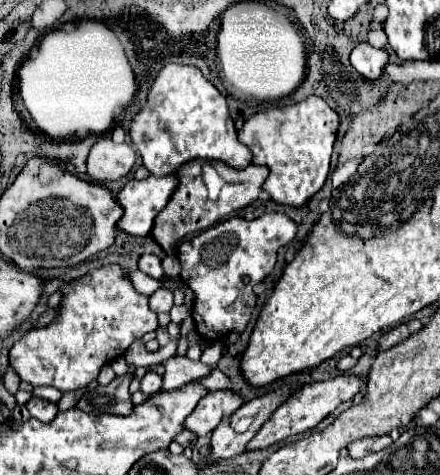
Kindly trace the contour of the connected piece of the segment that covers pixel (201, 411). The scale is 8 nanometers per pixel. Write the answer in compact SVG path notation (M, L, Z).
M229 390L209 392L199 400L193 414L189 414L189 418L185 420L185 428L195 432L197 436L205 436L217 428L223 416L231 416L243 402L245 400L241 396Z

